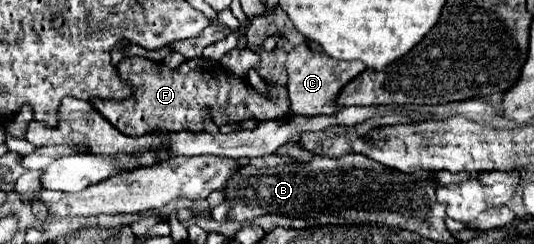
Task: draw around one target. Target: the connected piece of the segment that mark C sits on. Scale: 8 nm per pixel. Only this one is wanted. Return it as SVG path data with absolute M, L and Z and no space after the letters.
M301 42L287 56L287 90L291 100L291 110L295 114L335 114L341 108L335 104L341 88L351 82L357 74L361 74L367 66L363 62L343 62L325 54L325 50L317 42Z

